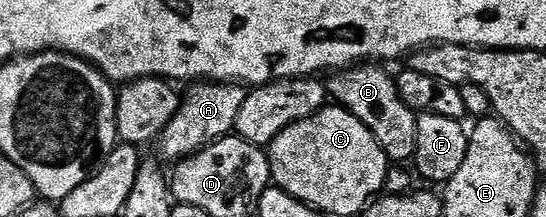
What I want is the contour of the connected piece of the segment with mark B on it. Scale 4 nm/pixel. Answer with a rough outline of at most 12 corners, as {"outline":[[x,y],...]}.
{"outline":[[380,64],[327,79],[389,163],[416,157],[415,110]]}

